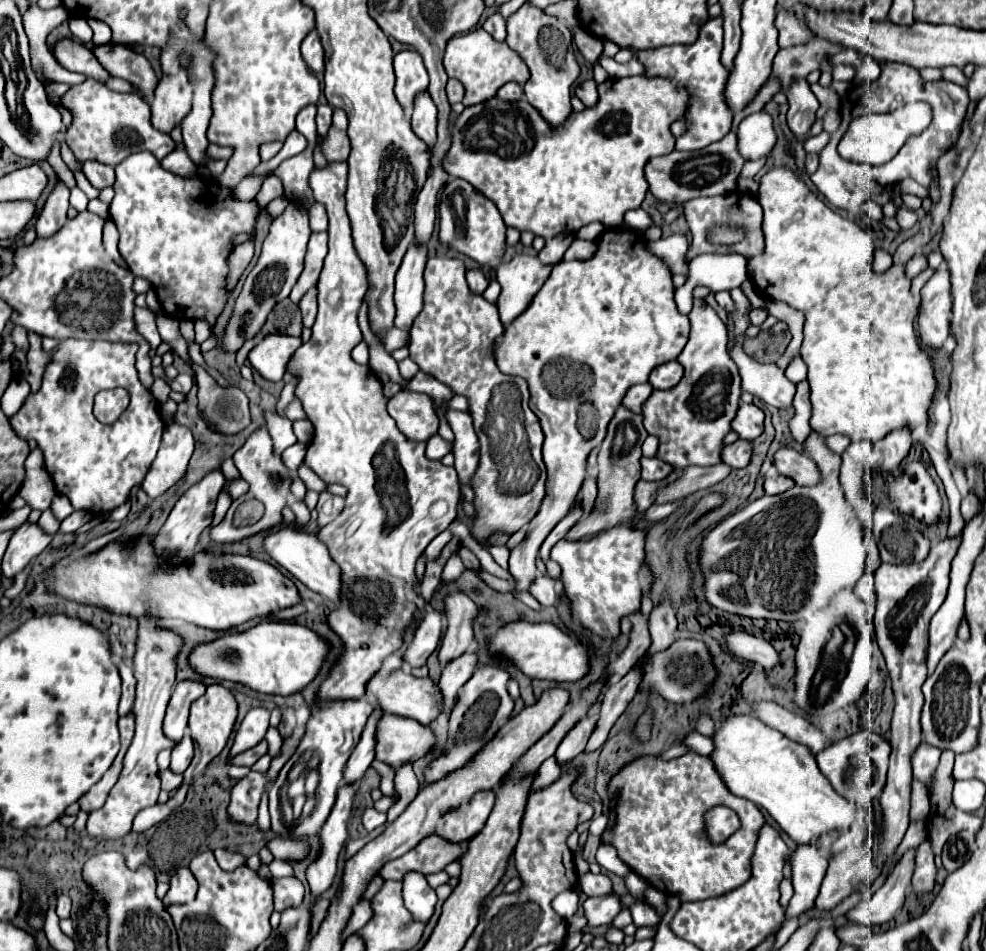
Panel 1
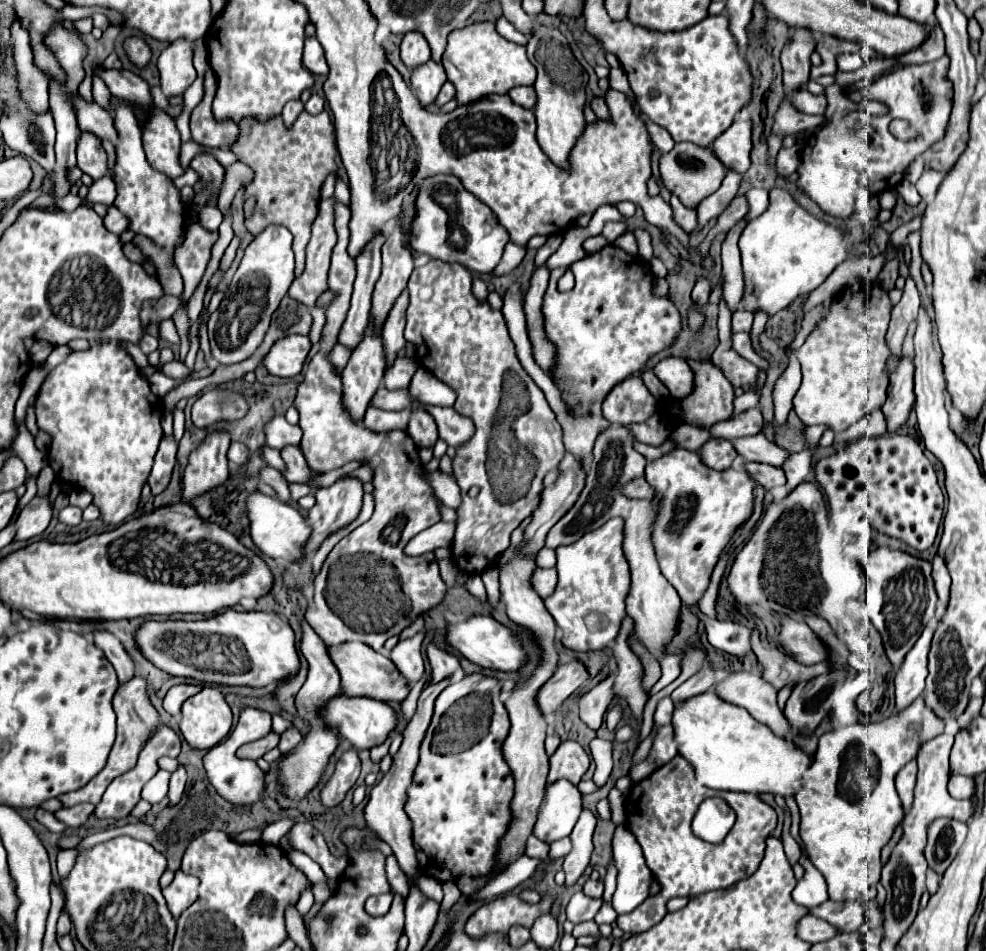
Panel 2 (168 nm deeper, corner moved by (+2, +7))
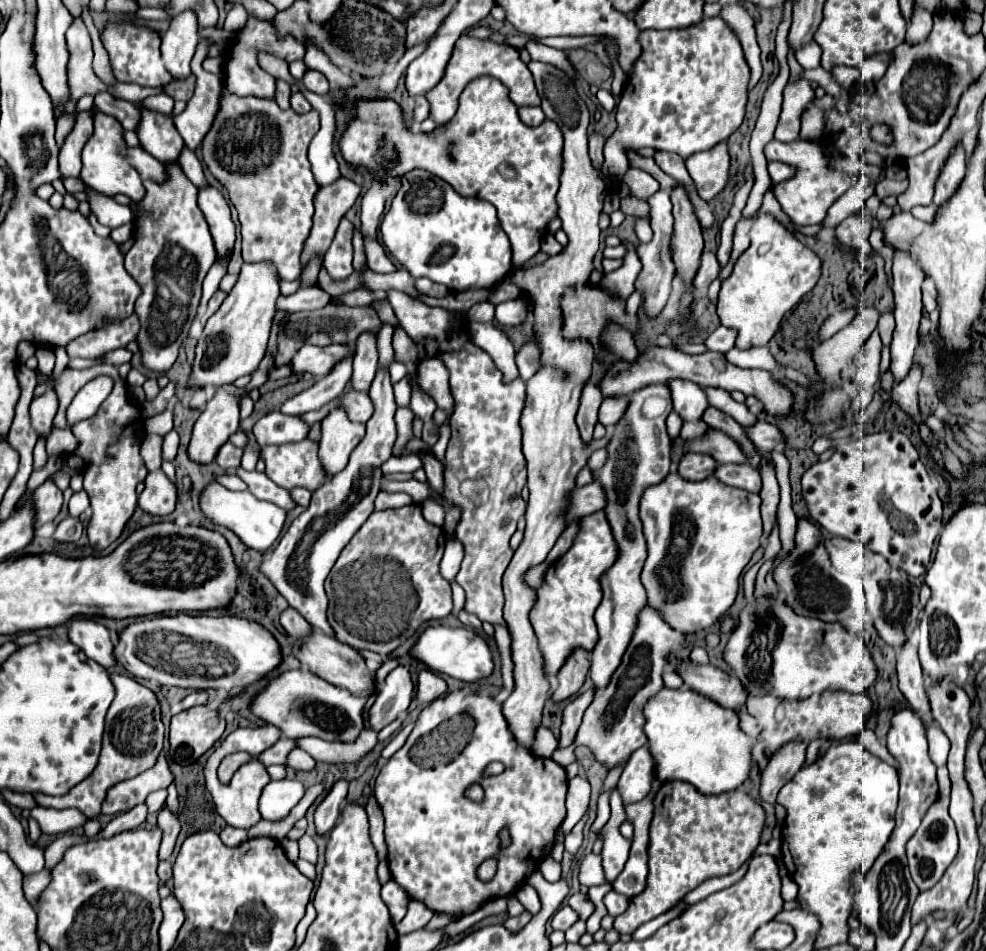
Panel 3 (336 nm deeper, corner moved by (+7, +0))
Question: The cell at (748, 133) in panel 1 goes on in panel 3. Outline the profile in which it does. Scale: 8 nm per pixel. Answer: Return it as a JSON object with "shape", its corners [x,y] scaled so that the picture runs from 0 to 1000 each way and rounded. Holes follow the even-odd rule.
{"shape":[[[738,148],[724,152],[712,161],[704,161],[696,167],[696,178],[704,188],[708,205],[714,211],[724,209],[740,188],[740,161]]]}

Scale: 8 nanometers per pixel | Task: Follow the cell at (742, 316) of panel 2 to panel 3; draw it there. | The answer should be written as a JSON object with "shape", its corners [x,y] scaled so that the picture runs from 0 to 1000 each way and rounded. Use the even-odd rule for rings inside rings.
{"shape":[[[730,342],[730,344],[716,356],[716,365],[718,365],[720,369],[738,371],[738,369],[744,365],[746,354],[748,354],[748,348],[746,348],[746,346],[740,346],[740,344]]]}

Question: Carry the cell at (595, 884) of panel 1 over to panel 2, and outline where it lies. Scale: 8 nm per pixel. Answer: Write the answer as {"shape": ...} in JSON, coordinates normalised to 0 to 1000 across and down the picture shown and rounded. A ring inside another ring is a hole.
{"shape":[[[595,925],[591,932],[591,940],[597,944],[610,944],[612,942],[612,927],[610,925]]]}

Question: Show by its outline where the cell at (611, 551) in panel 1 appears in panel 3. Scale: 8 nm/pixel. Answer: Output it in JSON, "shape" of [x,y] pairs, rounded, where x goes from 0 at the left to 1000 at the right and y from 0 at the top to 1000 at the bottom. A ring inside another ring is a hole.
{"shape":[[[604,537],[602,542],[592,544],[590,563],[586,563],[578,579],[556,596],[552,605],[552,615],[544,619],[546,632],[538,645],[538,655],[544,664],[546,676],[550,678],[554,706],[558,706],[558,710],[566,708],[566,703],[572,699],[582,682],[602,682],[606,674],[606,664],[600,647],[611,630],[609,607],[625,592],[625,588],[627,571],[621,563],[617,544],[613,537]]]}

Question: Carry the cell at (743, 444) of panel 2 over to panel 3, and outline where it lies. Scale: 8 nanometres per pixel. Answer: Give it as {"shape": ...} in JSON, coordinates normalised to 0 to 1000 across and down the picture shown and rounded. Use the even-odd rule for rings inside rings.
{"shape":[[[720,453],[704,464],[696,464],[696,474],[718,476],[728,487],[759,487],[759,478],[751,466],[732,453]]]}

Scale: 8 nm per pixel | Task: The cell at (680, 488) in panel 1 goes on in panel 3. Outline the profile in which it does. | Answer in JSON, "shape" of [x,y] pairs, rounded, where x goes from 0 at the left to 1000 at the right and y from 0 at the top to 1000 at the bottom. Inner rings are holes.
{"shape":[[[602,506],[594,512],[584,512],[580,518],[580,529],[576,537],[576,550],[582,542],[600,542],[602,537],[615,535],[615,516],[609,506]]]}

